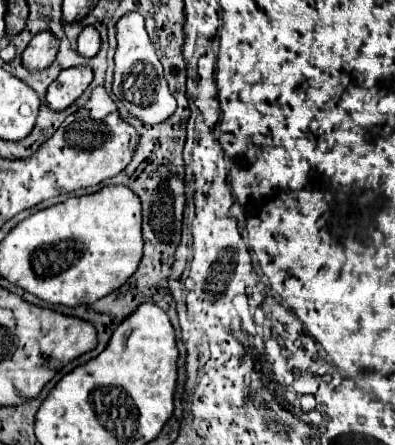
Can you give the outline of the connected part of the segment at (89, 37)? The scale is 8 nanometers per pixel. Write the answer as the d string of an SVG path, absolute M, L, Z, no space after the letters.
M86 26L78 36L78 52L84 58L94 58L100 48L100 36L94 26Z

